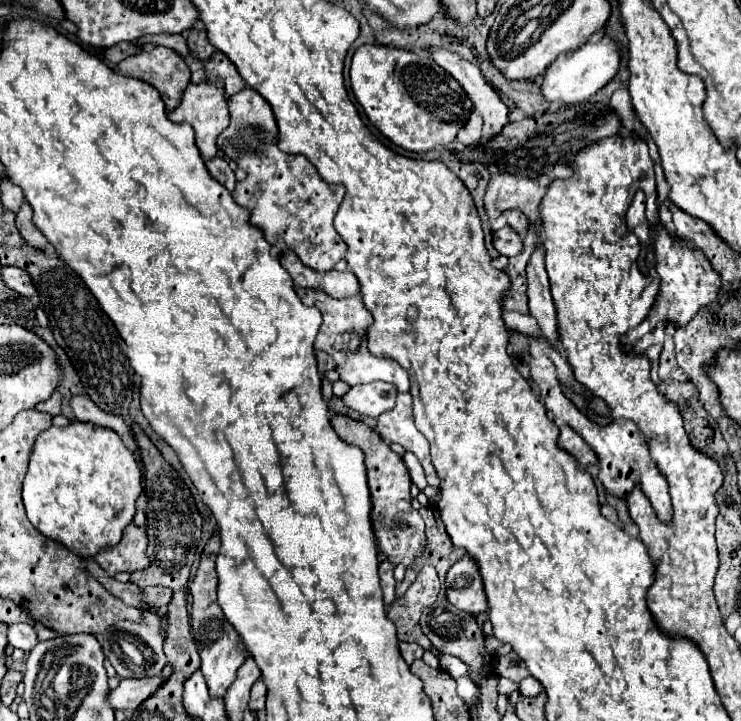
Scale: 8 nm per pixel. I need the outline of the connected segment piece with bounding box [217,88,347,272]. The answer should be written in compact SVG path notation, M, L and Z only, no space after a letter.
M243 88L241 92L233 94L229 98L229 114L230 124L225 128L225 132L221 132L217 146L219 146L219 150L223 150L223 154L227 158L235 160L237 166L247 172L247 178L243 182L237 182L237 186L233 190L235 202L243 208L249 208L249 212L251 212L249 222L263 228L265 240L273 246L275 252L283 254L283 252L291 250L301 258L303 264L307 264L309 268L313 268L317 272L333 270L333 266L347 252L347 244L341 240L341 236L333 228L333 218L345 196L345 188L341 184L327 184L319 176L317 168L305 156L291 156L277 148L279 130L277 130L275 116L271 112L269 102L257 90Z

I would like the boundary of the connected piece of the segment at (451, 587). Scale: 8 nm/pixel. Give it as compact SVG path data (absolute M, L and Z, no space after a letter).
M463 554L451 570L447 572L447 600L459 610L465 610L473 616L487 612L487 596L481 584L481 574L477 572L477 562Z

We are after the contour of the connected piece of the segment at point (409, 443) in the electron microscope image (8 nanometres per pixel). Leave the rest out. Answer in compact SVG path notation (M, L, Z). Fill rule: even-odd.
M409 392L399 394L395 408L391 412L385 412L385 414L379 416L377 432L381 434L381 438L387 444L399 442L405 450L413 452L419 458L419 462L425 470L427 484L433 486L433 488L439 488L439 478L437 478L437 472L435 472L435 468L431 464L431 456L429 456L429 442L425 440L425 436L413 424Z

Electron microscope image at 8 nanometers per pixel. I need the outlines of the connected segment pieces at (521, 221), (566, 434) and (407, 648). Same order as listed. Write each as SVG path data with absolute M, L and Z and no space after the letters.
M513 208L513 210L509 210L509 212L503 212L503 216L507 218L507 224L509 224L513 230L517 230L521 236L527 234L527 230L529 230L529 220L527 220L527 216L525 216L521 210Z
M567 424L561 426L559 444L579 462L579 466L587 468L587 466L597 464L597 456L593 448L589 448L589 444L585 444L585 440L581 440L581 436L577 436L577 432L573 432L573 428L569 428Z
M401 642L399 648L401 648L401 656L407 660L407 664L413 664L413 660L421 658L425 652L419 644L409 644L409 642Z

